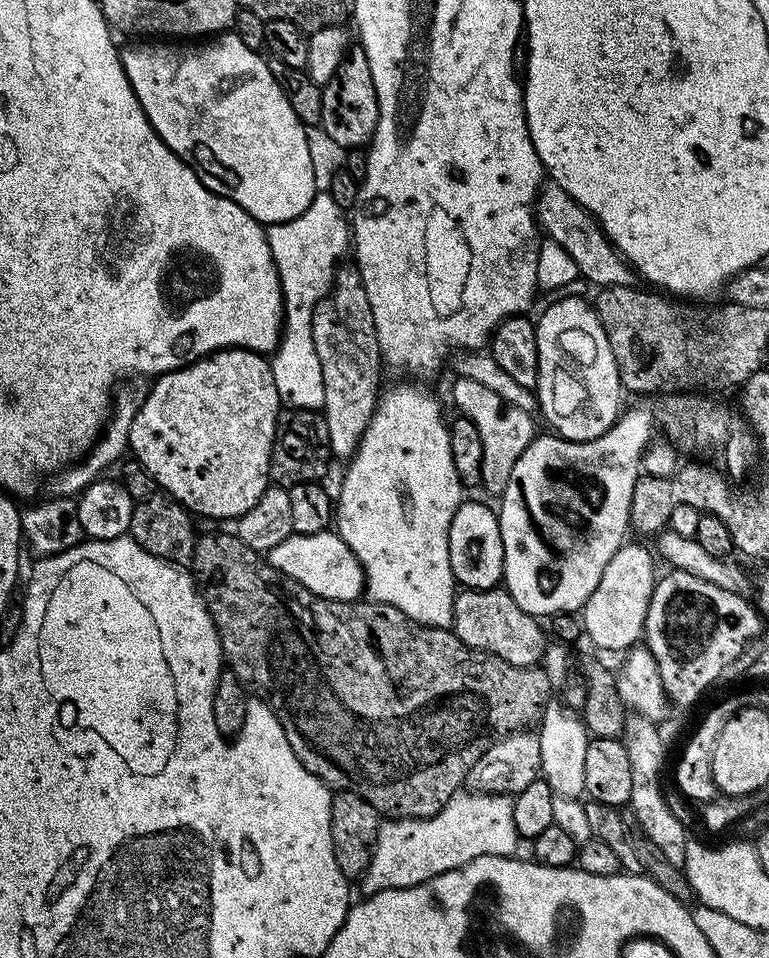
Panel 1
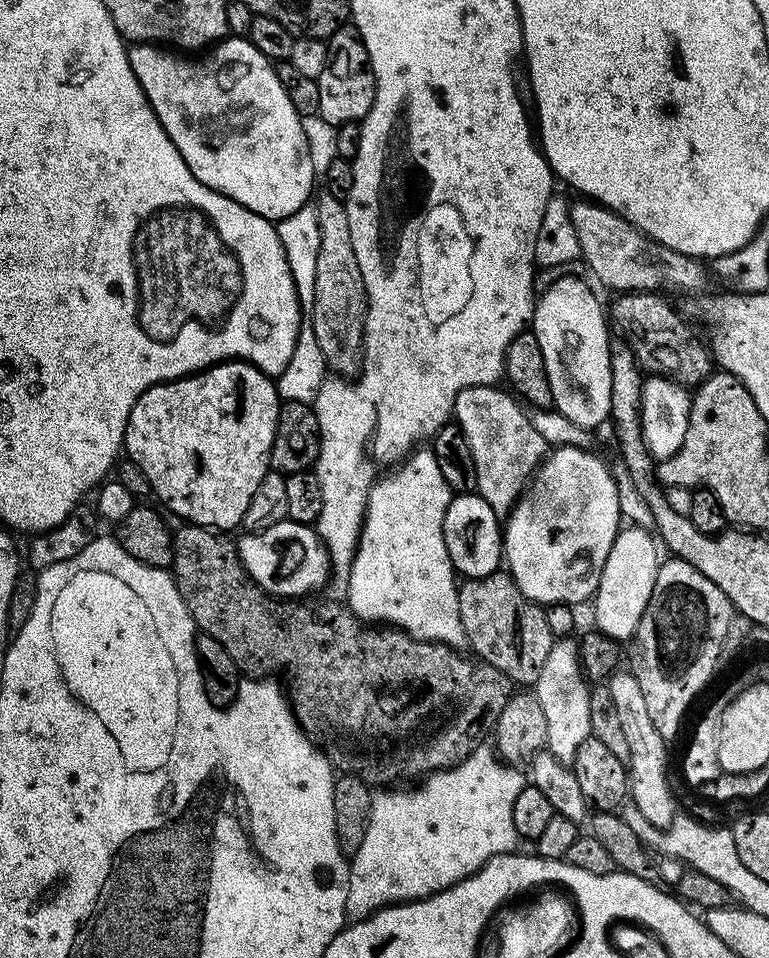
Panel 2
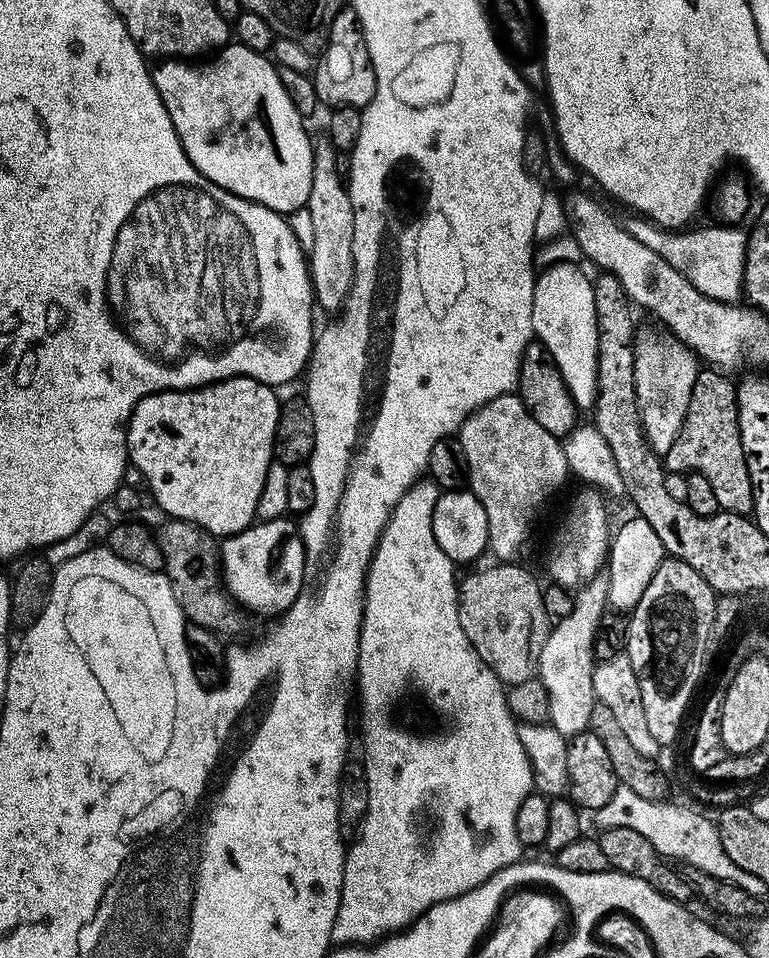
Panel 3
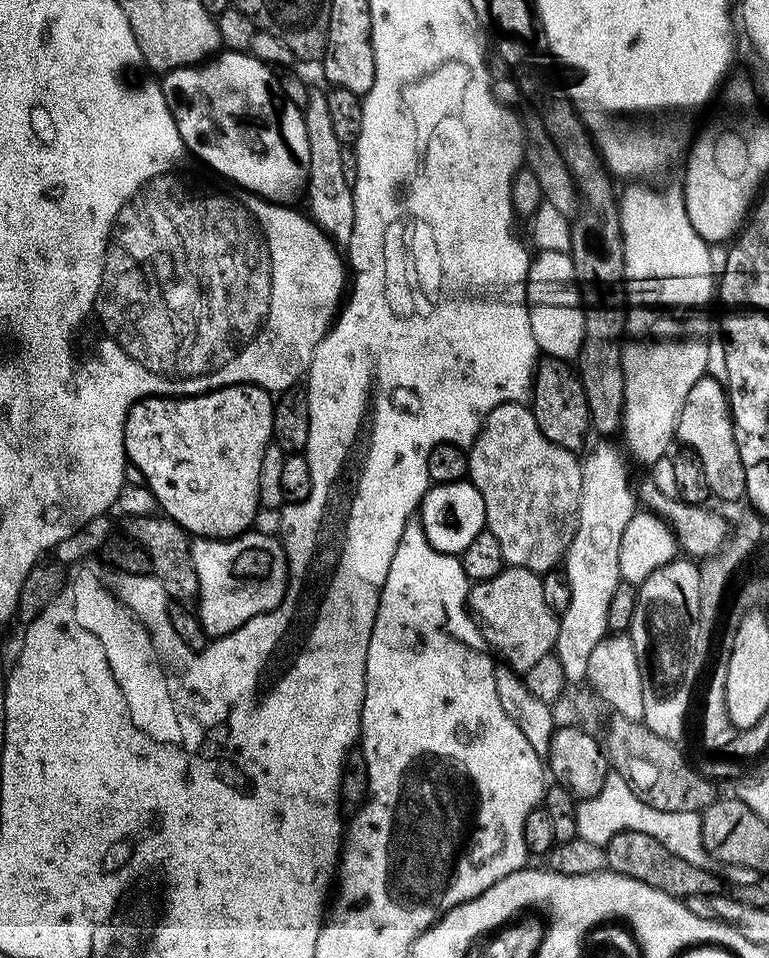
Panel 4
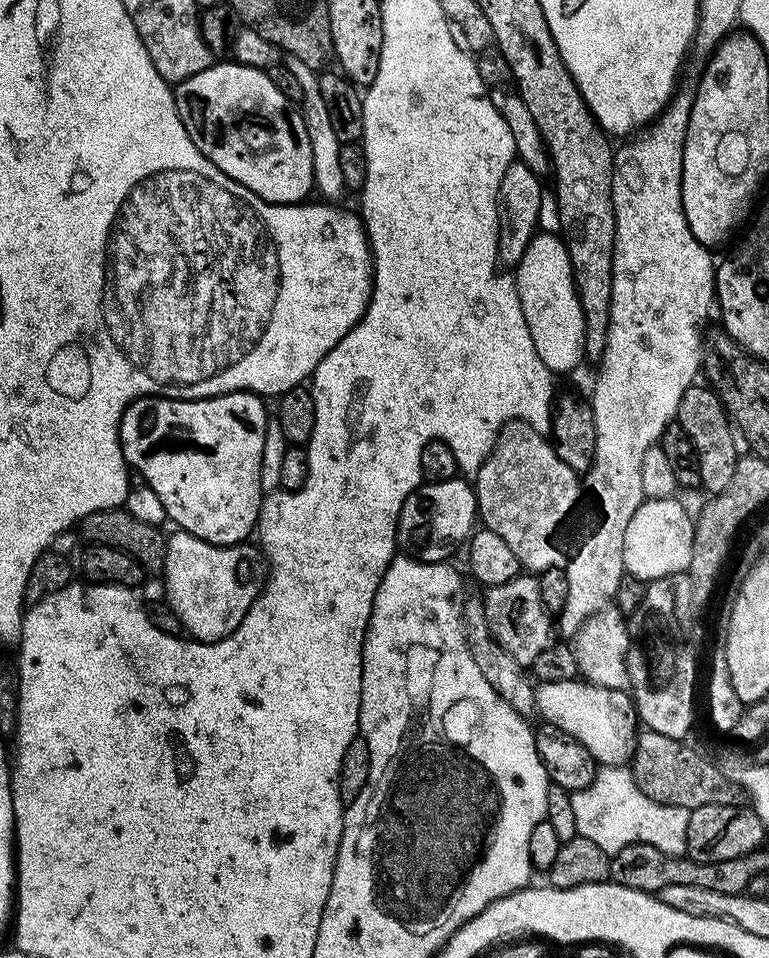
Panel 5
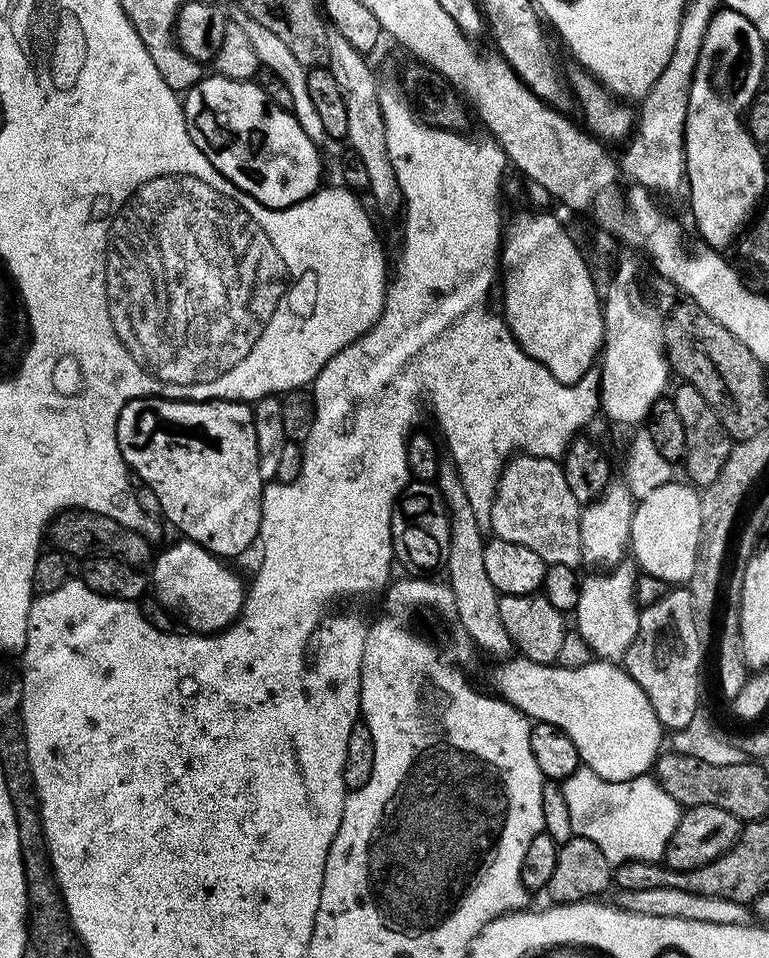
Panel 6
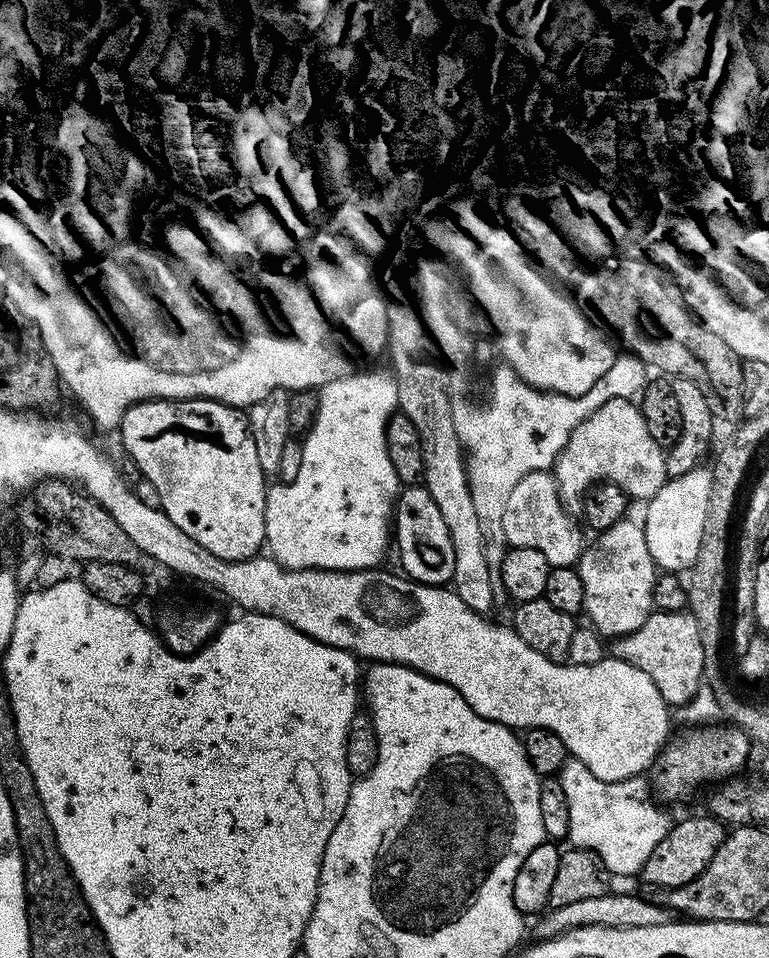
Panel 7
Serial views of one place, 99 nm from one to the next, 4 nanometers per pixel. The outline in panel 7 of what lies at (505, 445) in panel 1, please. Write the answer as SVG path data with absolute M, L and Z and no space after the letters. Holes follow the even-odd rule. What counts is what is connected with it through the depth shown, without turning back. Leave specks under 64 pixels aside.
M551 471L526 474L506 501L503 529L506 530L509 549L525 547L538 550L552 568L573 567L586 547L586 540L580 537L581 525L576 525L572 516L573 513L560 500L556 478Z

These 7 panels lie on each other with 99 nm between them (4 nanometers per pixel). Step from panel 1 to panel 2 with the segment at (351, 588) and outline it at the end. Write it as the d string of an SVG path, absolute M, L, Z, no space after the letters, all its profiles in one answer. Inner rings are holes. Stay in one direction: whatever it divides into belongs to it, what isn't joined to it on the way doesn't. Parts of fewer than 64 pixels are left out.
M286 519L270 526L269 530L245 533L241 537L237 539L240 560L267 594L281 599L300 598L303 597L300 595L329 581L331 560L311 525Z

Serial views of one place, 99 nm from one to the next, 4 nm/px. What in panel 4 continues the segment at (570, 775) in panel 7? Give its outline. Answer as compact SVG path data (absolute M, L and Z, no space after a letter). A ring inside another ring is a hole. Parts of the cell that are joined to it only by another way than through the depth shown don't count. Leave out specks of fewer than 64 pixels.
M609 771L606 786L594 798L579 801L576 805L578 814L578 836L595 844L606 845L614 834L622 830L638 830L638 834L650 834L650 838L658 838L670 850L670 854L678 854L686 862L694 862L694 866L705 866L710 857L706 846L702 846L701 813L699 812L663 812L654 810L654 806L646 806L638 794L617 772Z

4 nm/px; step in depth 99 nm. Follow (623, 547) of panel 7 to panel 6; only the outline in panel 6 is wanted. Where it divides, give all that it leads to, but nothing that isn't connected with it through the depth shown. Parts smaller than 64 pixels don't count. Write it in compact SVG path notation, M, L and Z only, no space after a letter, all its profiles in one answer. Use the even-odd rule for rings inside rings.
M621 562L609 567L601 576L583 577L580 597L574 611L575 631L586 638L593 657L609 662L623 661L626 650L638 634L640 608L636 602L636 578L638 568L635 563Z

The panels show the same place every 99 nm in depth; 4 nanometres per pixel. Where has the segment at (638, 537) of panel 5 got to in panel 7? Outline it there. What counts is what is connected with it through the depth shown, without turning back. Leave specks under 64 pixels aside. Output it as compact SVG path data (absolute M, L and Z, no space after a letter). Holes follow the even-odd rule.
M701 466L687 471L686 474L671 477L662 490L647 501L642 523L646 544L659 569L675 573L686 572L697 560L712 488L712 471L709 467Z

